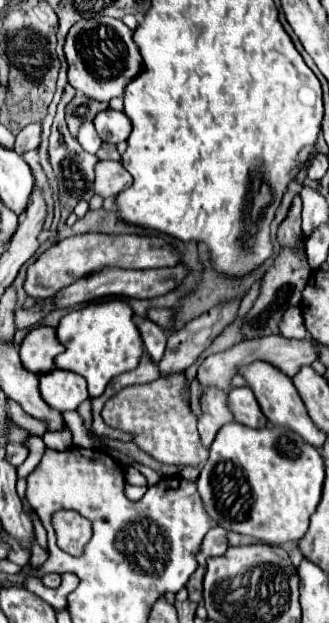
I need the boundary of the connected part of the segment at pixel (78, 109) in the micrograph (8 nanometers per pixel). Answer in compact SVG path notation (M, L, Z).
M77 94L69 104L67 104L67 126L71 128L73 138L77 138L79 132L79 124L83 124L83 120L93 120L97 112L109 108L109 104L105 102L95 102L89 100L83 94Z

